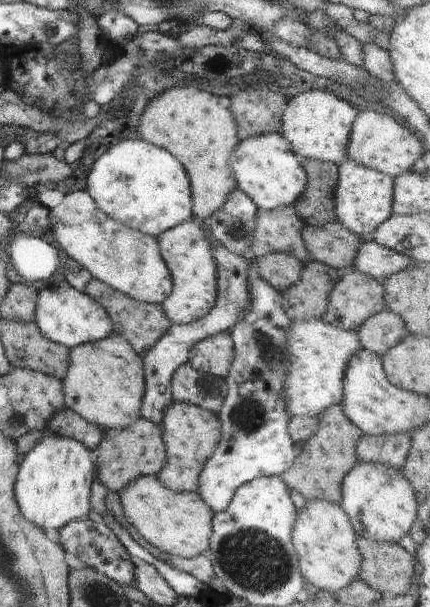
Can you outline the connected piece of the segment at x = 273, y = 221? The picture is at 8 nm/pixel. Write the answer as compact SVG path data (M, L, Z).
M293 205L271 211L259 209L253 245L245 256L256 260L258 257L267 257L270 252L283 252L299 262L313 260L302 240L304 226Z

